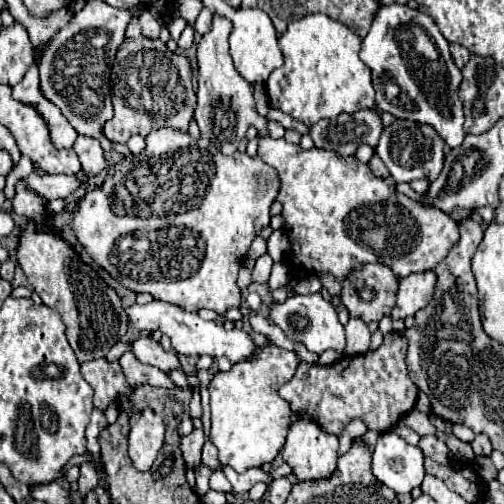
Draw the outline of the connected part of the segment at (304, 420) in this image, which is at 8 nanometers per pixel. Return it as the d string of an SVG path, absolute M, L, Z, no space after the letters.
M299 413L299 415L295 415L295 419L289 427L289 435L281 449L281 457L285 459L285 463L289 463L293 467L293 473L301 481L309 481L309 479L329 477L335 471L337 457L339 457L337 451L339 451L339 439L335 435L327 433L317 423L317 419L313 419L311 413Z

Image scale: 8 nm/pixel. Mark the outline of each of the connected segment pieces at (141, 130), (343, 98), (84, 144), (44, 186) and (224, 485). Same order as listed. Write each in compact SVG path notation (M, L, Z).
M125 37L111 69L111 99L113 99L115 115L103 127L103 133L109 141L125 143L135 133L147 135L151 129L161 129L161 127L175 127L179 131L187 131L187 125L193 117L193 109L197 103L195 91L191 85L191 65L183 55L171 53L161 39L147 39L147 37L127 39Z
M323 13L305 15L279 35L279 47L285 63L281 69L275 69L265 83L271 107L281 109L309 127L321 119L335 119L341 113L361 109L377 111L371 69L359 59L361 37L343 23Z
M79 135L75 145L73 145L81 165L83 165L83 171L87 173L87 177L95 177L103 167L105 167L105 157L103 157L103 149L99 145L97 139L91 139L91 137L83 137Z
M39 175L39 195L43 199L65 199L79 187L77 177L69 175Z
M221 469L213 471L209 485L211 485L211 489L215 489L215 491L223 491L223 493L229 493L229 491L231 491L231 485L227 483L227 477L223 475Z

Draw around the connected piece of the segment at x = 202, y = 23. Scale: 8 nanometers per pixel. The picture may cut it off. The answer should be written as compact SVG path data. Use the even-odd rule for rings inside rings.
M205 7L201 13L199 13L199 17L197 17L197 21L195 21L195 31L199 33L199 35L203 35L203 33L207 33L209 31L209 27L211 27L211 11Z

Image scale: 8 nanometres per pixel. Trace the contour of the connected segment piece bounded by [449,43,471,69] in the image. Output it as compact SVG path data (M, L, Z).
M451 43L449 47L451 47L451 57L455 59L455 65L461 69L461 67L469 61L469 55L471 55L471 53L469 53L465 47L457 45L457 43Z

